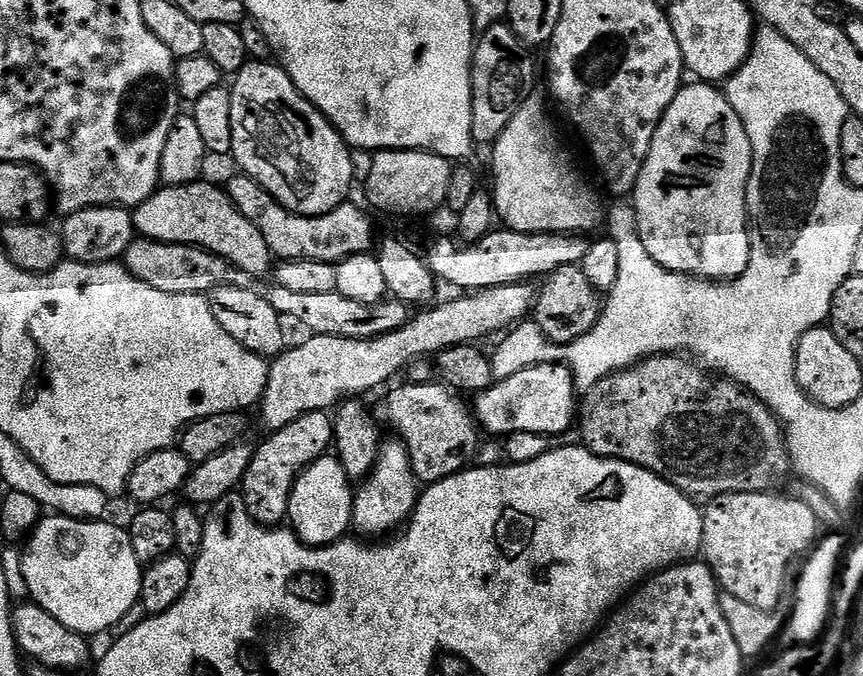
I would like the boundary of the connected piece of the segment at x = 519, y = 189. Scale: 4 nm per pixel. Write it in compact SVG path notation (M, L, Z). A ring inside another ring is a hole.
M539 94L528 97L526 102L506 122L506 130L491 145L492 152L492 185L490 191L493 200L496 201L496 215L501 221L504 220L509 229L514 232L525 232L526 234L542 234L553 232L559 236L569 234L589 234L602 224L602 208L596 201L592 192L584 192L584 184L580 181L578 173L572 169L572 160L560 149L560 140L552 129L552 120L548 117L548 108Z

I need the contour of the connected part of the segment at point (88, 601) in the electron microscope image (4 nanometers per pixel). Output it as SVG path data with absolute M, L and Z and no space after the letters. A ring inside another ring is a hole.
M48 514L36 525L22 548L22 575L26 578L29 597L40 604L42 610L58 618L62 626L79 632L85 638L114 626L114 622L118 622L126 610L137 607L140 599L140 559L134 554L134 546L127 531L108 523L104 520L75 520Z

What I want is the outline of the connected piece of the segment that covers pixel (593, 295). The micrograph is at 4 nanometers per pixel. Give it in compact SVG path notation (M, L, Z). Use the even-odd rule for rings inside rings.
M562 266L543 277L536 293L534 305L534 323L542 330L547 340L555 344L572 344L578 338L585 336L598 322L602 311L602 296L598 289L586 278L583 267Z

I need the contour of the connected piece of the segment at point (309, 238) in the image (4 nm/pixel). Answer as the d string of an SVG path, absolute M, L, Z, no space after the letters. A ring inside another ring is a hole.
M243 174L235 175L226 183L228 197L240 211L242 218L246 218L246 222L250 222L250 226L254 226L258 234L262 234L262 239L266 246L270 246L277 261L313 260L337 265L351 256L362 256L373 251L377 236L372 229L372 220L353 202L340 204L321 216L300 216L297 212L283 208L254 178Z

